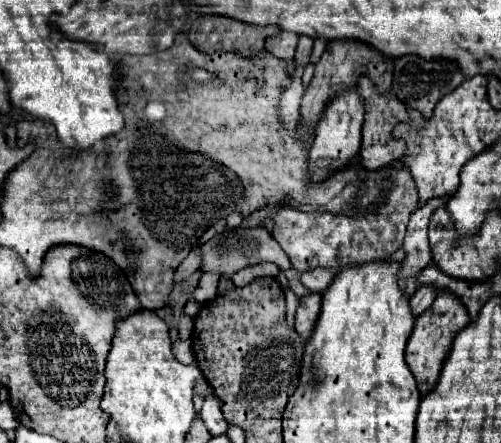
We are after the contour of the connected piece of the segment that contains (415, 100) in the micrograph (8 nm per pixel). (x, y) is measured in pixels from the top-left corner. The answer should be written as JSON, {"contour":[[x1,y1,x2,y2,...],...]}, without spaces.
{"contour":[[406,54,400,56,394,62,394,82,392,82,392,94,396,98,400,98,402,102,406,102,412,108,418,108,424,118,430,118,434,106,438,104,438,100,446,94,450,94,452,90,456,90,462,82,466,80,466,74,460,70,458,62,454,60,444,60,444,58,436,58,436,60,424,60,416,54]]}

